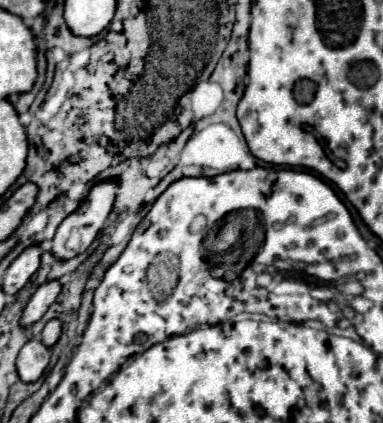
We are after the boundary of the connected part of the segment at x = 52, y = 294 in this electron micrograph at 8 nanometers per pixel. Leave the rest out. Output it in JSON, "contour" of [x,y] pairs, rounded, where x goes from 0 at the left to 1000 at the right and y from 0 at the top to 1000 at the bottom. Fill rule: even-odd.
{"contour":[[[131,662],[120,671],[110,671],[89,690],[89,700],[78,704],[78,714],[73,714],[73,723],[68,723],[63,742],[57,742],[52,766],[73,771],[73,766],[89,766],[94,757],[104,757],[115,747],[115,738],[125,733],[125,723],[146,714],[146,700],[157,695],[157,686],[162,686],[157,662]]]}

